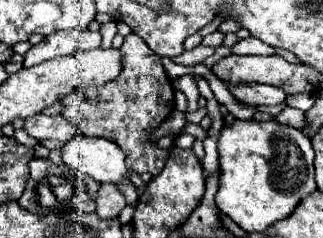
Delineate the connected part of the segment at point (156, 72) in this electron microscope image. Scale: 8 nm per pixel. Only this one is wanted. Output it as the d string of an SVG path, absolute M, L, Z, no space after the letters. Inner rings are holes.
M130 33L122 45L122 71L116 79L100 85L76 89L70 95L64 95L60 103L64 105L62 117L68 117L70 123L82 133L92 137L106 137L124 151L128 173L118 183L118 191L126 197L126 205L134 207L138 201L138 191L130 181L130 173L152 173L158 175L168 159L168 151L158 149L158 145L148 141L148 135L172 113L174 107L174 87L168 79L160 57L140 39L136 33Z

